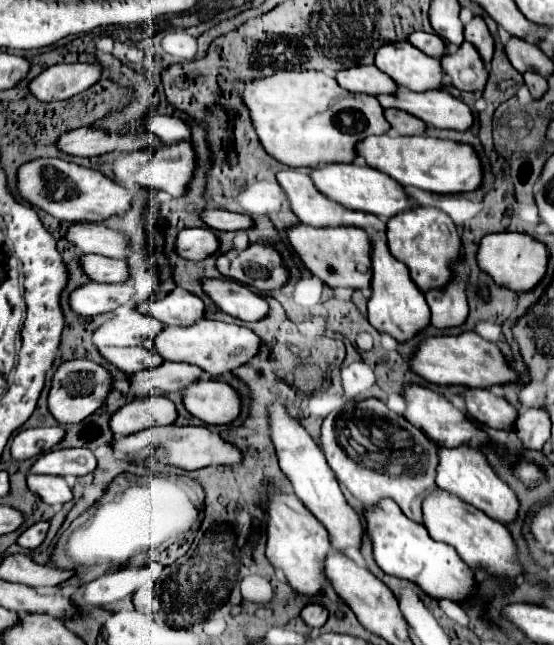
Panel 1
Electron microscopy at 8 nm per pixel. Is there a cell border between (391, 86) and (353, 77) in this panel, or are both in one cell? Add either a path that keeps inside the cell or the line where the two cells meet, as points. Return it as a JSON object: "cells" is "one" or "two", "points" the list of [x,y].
{"cells":"one","points":[[372,79]]}

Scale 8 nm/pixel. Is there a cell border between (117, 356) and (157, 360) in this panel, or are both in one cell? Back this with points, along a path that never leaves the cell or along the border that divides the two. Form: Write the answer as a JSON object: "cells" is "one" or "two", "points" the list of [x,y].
{"cells":"one","points":[[140,355]]}

